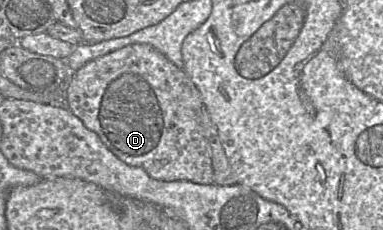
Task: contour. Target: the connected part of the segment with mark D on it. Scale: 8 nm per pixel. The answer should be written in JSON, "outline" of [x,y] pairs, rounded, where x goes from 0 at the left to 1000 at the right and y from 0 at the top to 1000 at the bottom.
{"outline":[[[379,187],[332,196],[316,213],[282,230],[232,265],[201,309],[191,313],[172,348],[175,470],[206,509],[219,543],[248,574],[277,639],[319,700],[337,717],[373,730],[392,765],[418,783],[488,783],[522,800],[556,800],[559,748],[554,722],[551,639],[522,535],[533,474],[525,409],[480,300],[462,291],[426,230],[399,200]]]}

